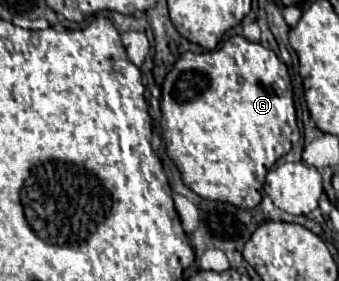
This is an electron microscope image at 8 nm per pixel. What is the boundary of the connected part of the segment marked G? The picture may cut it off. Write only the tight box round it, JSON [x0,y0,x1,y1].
[160,36,296,208]

